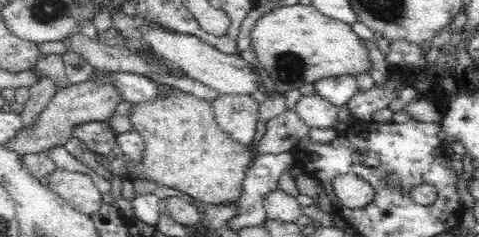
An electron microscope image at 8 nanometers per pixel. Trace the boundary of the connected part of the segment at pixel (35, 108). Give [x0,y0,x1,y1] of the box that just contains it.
[19,76,57,127]

